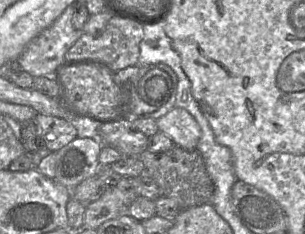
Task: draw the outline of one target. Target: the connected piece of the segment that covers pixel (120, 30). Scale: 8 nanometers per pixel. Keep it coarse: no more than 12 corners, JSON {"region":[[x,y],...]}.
{"region":[[111,16],[101,35],[82,32],[67,51],[119,70],[138,65],[143,25]]}

